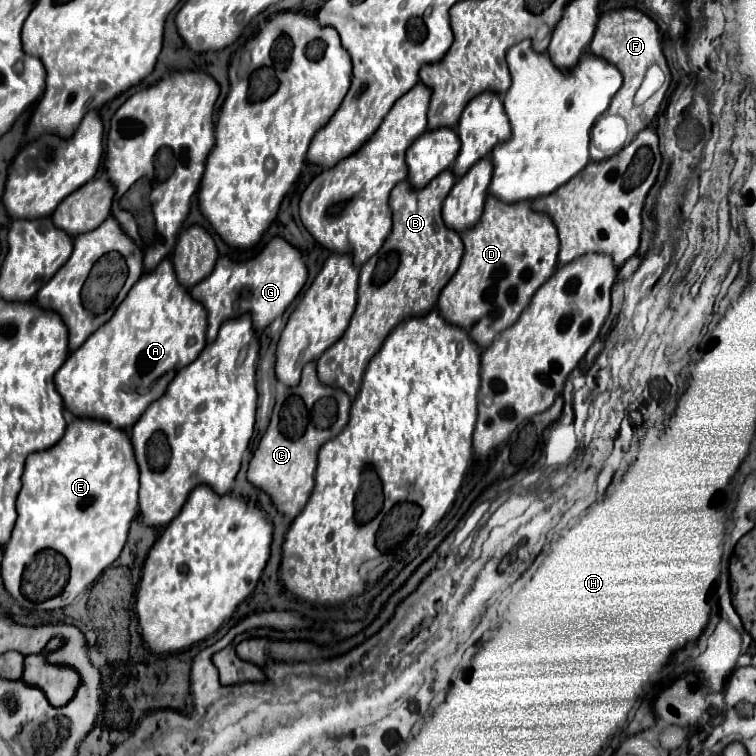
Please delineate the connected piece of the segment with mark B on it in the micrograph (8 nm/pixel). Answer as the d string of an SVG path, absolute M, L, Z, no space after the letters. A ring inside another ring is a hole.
M446 170L438 180L434 180L434 184L428 184L418 192L414 192L406 180L396 184L390 192L392 232L384 246L360 268L358 304L346 334L316 362L318 380L322 384L342 388L350 398L356 398L368 362L398 322L428 314L436 308L438 294L458 270L464 254L460 234L448 230L440 214L442 200L448 196L452 186L454 174Z

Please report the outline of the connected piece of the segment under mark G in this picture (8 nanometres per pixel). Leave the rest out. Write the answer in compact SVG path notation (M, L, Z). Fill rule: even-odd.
M280 236L272 238L270 244L266 244L266 248L252 260L234 262L228 256L220 258L214 272L190 290L190 296L200 302L208 314L206 342L212 344L216 340L222 322L238 318L242 314L250 314L254 330L262 332L292 304L292 300L302 290L306 278L308 272L300 252Z

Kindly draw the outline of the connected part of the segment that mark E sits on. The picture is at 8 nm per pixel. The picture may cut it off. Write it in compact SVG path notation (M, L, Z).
M74 418L58 444L54 444L50 450L34 452L26 458L16 512L18 518L12 530L12 538L4 546L4 588L16 602L16 596L20 596L20 578L24 568L38 552L42 552L42 548L54 548L54 552L62 552L70 564L70 582L62 594L66 604L70 604L120 556L126 544L130 522L138 514L138 464L134 460L134 448L130 444L128 432L120 432L102 420Z

